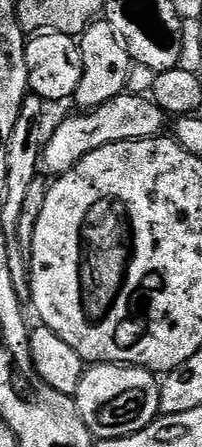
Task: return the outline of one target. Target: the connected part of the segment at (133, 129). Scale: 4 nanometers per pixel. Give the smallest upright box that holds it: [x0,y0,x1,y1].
[41,92,168,176]

